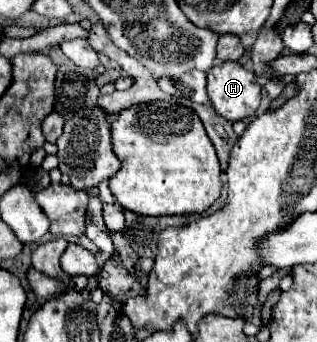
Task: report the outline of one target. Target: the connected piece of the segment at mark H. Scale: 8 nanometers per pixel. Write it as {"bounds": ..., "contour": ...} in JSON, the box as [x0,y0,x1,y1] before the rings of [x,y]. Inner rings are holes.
{"bounds":[207,61,263,121],"contour":[[[227,61],[227,63],[217,63],[215,67],[211,67],[207,71],[207,93],[213,103],[213,109],[227,121],[243,121],[255,115],[255,111],[259,109],[261,91],[263,91],[257,79],[259,77],[255,73],[247,71],[239,63]]]}

